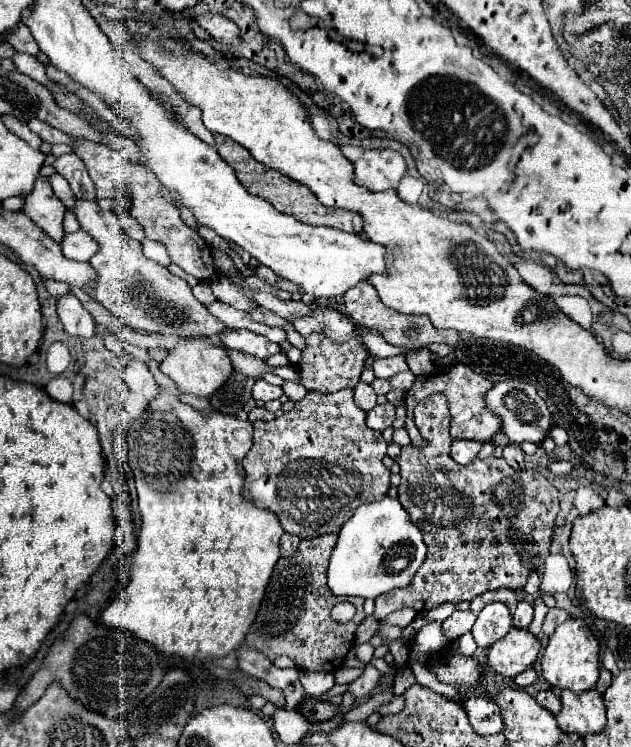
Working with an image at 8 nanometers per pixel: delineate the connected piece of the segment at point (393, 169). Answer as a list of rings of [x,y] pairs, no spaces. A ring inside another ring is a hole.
[[[367,149],[355,161],[357,185],[367,187],[369,191],[387,191],[397,189],[401,177],[405,175],[405,159],[393,149]]]

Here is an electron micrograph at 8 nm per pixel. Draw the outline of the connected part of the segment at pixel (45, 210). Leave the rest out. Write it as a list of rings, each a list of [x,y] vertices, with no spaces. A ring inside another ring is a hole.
[[[39,177],[33,193],[25,197],[25,209],[23,209],[33,223],[53,241],[63,241],[63,217],[65,217],[65,205],[57,199],[57,195],[51,189],[51,183],[47,177]]]

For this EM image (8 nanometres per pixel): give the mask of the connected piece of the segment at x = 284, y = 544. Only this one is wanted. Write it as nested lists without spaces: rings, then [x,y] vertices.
[[[283,533],[283,537],[281,537],[281,555],[283,555],[283,557],[293,555],[295,549],[299,547],[299,543],[301,543],[301,537],[299,537],[299,535]]]

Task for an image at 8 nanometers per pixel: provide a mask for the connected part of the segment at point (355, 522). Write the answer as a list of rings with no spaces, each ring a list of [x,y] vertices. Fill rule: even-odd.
[[[383,497],[381,501],[357,507],[353,517],[341,527],[339,541],[333,549],[327,579],[333,595],[359,595],[363,599],[379,597],[395,587],[405,587],[425,561],[427,547],[421,531],[411,523],[409,515],[397,499]],[[403,545],[403,551],[401,547]],[[403,557],[405,567],[393,573],[393,561]]]

